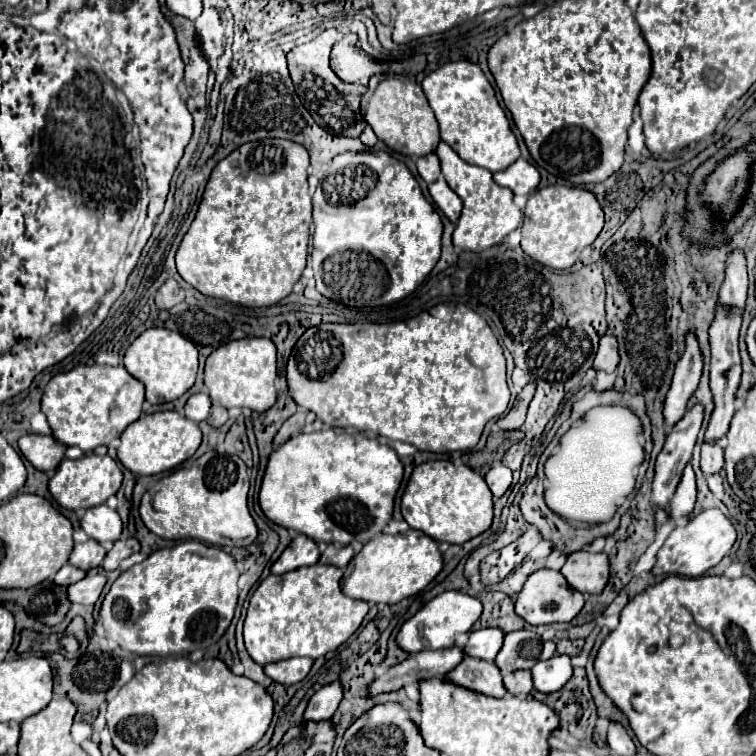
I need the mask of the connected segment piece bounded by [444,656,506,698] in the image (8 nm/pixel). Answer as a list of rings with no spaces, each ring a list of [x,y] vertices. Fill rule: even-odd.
[[[464,656],[460,666],[456,666],[456,670],[452,670],[452,674],[446,674],[444,678],[448,678],[450,682],[460,682],[462,686],[468,686],[470,690],[476,690],[494,698],[506,696],[500,668],[488,660]]]

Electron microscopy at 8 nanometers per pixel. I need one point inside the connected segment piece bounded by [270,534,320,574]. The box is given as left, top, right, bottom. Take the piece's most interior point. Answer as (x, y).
(302, 552)

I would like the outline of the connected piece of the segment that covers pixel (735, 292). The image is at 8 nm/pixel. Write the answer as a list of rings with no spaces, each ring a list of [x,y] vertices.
[[[734,250],[728,258],[726,268],[726,280],[720,288],[720,306],[734,310],[738,308],[744,312],[746,302],[746,290],[748,290],[748,274],[746,274],[746,258],[742,250]]]

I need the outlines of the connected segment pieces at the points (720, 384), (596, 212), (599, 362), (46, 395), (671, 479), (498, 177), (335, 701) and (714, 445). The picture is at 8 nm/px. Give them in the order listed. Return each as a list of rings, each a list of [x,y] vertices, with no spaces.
[[[718,306],[716,320],[714,320],[712,326],[710,326],[710,390],[712,390],[712,396],[714,396],[714,410],[712,410],[712,416],[710,416],[710,424],[708,424],[708,428],[706,428],[706,438],[708,438],[708,440],[720,440],[720,438],[724,438],[724,434],[728,432],[730,420],[732,420],[732,416],[734,416],[734,398],[736,398],[736,390],[738,390],[740,374],[742,374],[740,354],[738,354],[740,322],[742,322],[742,316],[740,316],[740,314],[736,314],[736,318],[724,318],[724,310],[720,310],[720,306]]]
[[[546,186],[530,194],[522,222],[522,250],[536,262],[566,270],[576,260],[584,246],[590,246],[604,226],[604,212],[596,196],[578,186]]]
[[[602,336],[600,338],[600,348],[596,352],[594,364],[592,368],[598,372],[614,372],[616,370],[616,362],[620,360],[618,356],[618,342],[612,336]]]
[[[78,366],[70,372],[56,374],[42,390],[42,412],[48,418],[52,436],[66,446],[78,446],[82,452],[90,452],[96,446],[110,444],[110,440],[118,438],[128,424],[140,418],[142,402],[144,386],[136,378],[132,378],[124,370],[124,366]]]
[[[696,404],[686,416],[670,430],[662,452],[656,458],[656,476],[652,482],[652,500],[658,510],[666,510],[676,486],[682,478],[684,466],[692,458],[692,448],[702,422],[702,406]]]
[[[518,158],[506,170],[496,172],[494,182],[510,188],[514,194],[530,194],[532,190],[536,190],[540,182],[540,174],[530,162],[526,162],[524,158]]]
[[[334,680],[330,684],[324,684],[310,698],[308,708],[304,712],[304,722],[308,718],[316,718],[316,720],[332,718],[334,712],[336,712],[336,706],[340,704],[340,700],[342,700],[342,684],[340,684],[340,680]]]
[[[706,442],[702,444],[702,452],[700,452],[700,468],[704,474],[712,474],[712,472],[720,472],[724,468],[724,460],[722,460],[722,446],[718,442]]]

